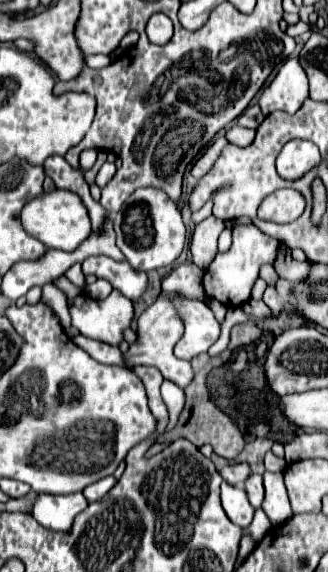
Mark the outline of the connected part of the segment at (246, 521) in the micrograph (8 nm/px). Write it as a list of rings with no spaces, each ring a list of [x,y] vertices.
[[[223,481],[220,486],[220,499],[222,508],[230,522],[240,528],[248,528],[254,516],[254,508],[248,502],[248,494],[244,488],[236,488]]]

